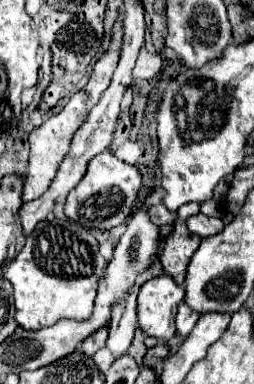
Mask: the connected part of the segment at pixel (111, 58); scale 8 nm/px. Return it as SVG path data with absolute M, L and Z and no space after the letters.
M117 20L115 28L113 28L113 38L111 38L111 46L109 46L107 54L93 66L91 80L83 86L83 90L89 92L89 108L93 104L97 104L97 96L101 96L101 92L109 86L109 80L113 76L113 68L117 66L117 60L119 60L121 40L123 40L123 28L121 28L121 24Z

